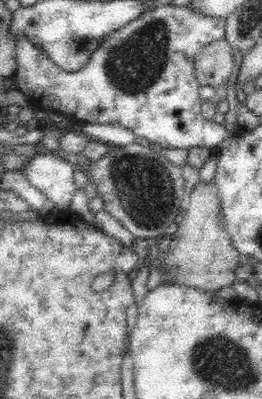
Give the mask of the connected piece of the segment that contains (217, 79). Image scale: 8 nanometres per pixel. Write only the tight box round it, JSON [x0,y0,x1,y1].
[194,38,234,88]

